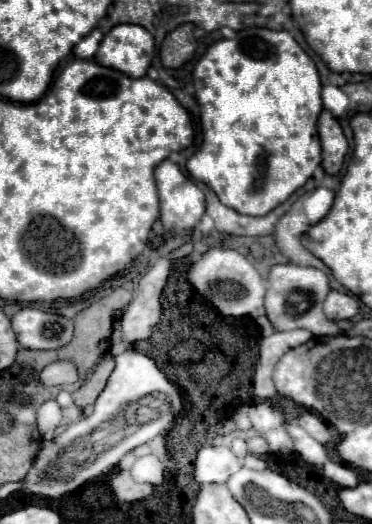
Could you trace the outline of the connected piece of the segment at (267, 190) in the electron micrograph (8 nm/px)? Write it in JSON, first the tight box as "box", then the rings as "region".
{"box":[186,28,322,216],"region":[[[242,28],[236,38],[230,40],[220,40],[216,44],[212,44],[208,48],[208,52],[198,60],[196,68],[194,68],[194,86],[196,90],[196,100],[200,104],[200,122],[203,133],[203,140],[198,152],[188,160],[186,168],[188,172],[198,180],[204,182],[206,186],[210,186],[216,196],[220,198],[220,202],[224,202],[226,206],[234,208],[240,214],[248,214],[248,216],[264,216],[270,210],[274,210],[278,204],[282,204],[294,190],[298,190],[300,186],[306,184],[306,180],[314,174],[316,166],[322,162],[320,156],[320,140],[318,140],[318,132],[316,132],[316,120],[320,116],[322,110],[322,98],[320,98],[320,74],[316,70],[314,60],[298,46],[298,42],[292,38],[292,34],[288,30],[268,30],[268,28]]]}

